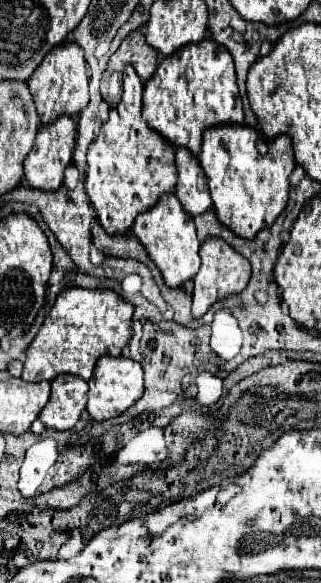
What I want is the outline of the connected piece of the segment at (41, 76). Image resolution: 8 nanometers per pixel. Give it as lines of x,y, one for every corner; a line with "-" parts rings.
63,42
45,56
45,60
39,64
37,72
27,80
29,90
33,94
33,102
37,108
37,114
43,124
53,122
57,116
77,116
81,108
89,102
89,90
87,90
87,62
83,56
83,50
75,42

